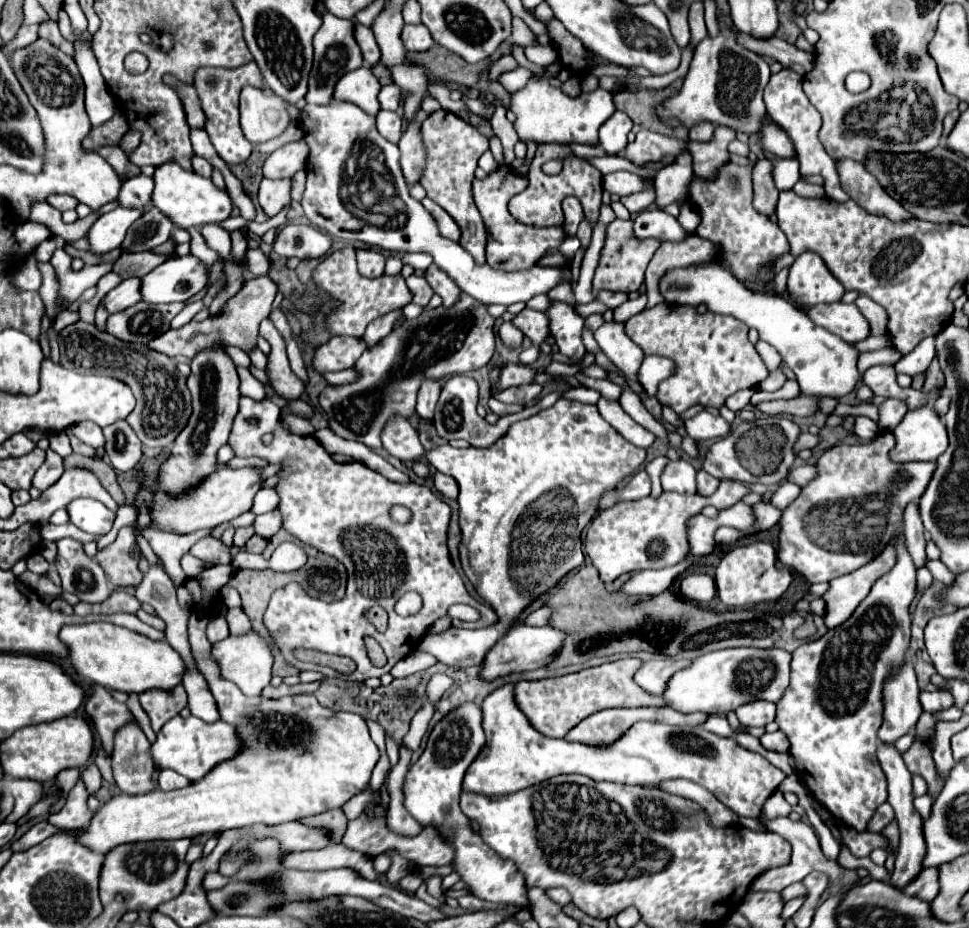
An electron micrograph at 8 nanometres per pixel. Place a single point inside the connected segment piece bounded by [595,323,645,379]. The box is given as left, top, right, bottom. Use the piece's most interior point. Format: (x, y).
(614, 343)

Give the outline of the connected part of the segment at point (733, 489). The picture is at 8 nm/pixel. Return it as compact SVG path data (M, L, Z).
M721 481L719 489L711 497L663 493L659 499L643 497L637 501L619 501L617 505L601 511L587 527L585 555L597 567L601 581L611 583L619 575L643 569L663 569L681 563L689 555L687 521L701 513L703 507L713 505L727 509L739 503L749 489L739 481Z

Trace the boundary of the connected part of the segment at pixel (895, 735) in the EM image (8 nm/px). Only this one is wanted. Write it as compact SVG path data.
M905 663L883 687L883 725L877 733L879 741L895 745L899 737L907 735L917 725L921 713L915 671L911 663Z

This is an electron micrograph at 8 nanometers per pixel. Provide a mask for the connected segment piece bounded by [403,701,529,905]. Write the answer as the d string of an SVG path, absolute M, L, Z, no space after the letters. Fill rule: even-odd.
M467 701L449 711L431 731L425 753L413 763L405 775L405 807L421 825L439 825L441 835L455 845L455 869L475 897L505 903L505 905L527 905L527 883L525 875L517 869L511 859L499 857L487 847L479 835L469 831L469 819L459 809L459 795L465 771L475 761L485 745L481 727L481 707Z

